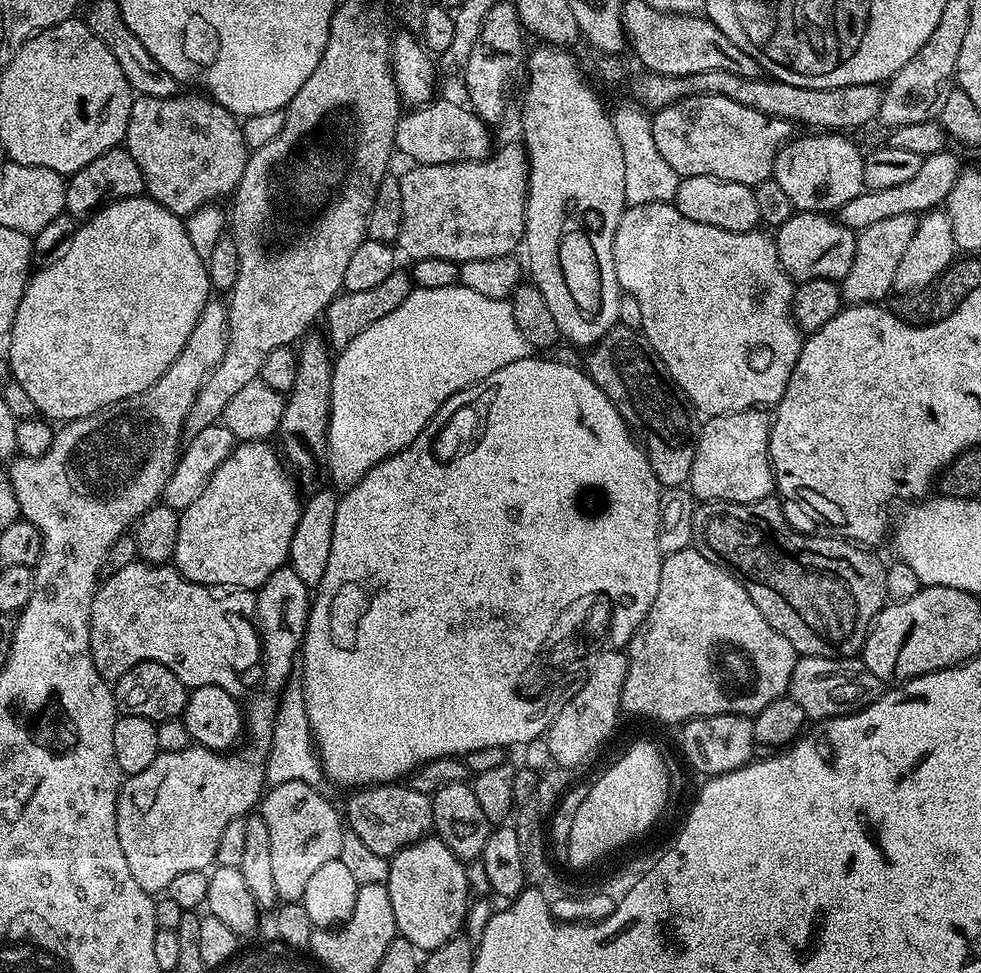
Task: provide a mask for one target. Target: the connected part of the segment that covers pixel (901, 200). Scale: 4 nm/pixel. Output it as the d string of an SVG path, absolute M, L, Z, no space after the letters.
M951 150L925 156L922 170L918 170L914 178L894 186L891 190L859 192L853 200L846 202L838 210L839 223L859 234L866 230L866 226L874 226L874 222L882 222L886 218L898 218L898 214L916 216L939 209L947 201L950 190L954 190L954 182L960 176L961 171L962 163L960 164L959 158Z

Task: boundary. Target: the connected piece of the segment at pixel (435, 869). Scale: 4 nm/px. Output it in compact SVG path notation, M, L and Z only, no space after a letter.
M425 838L406 846L391 857L386 883L390 890L390 902L394 906L394 922L399 935L406 937L421 953L427 954L452 940L464 928L464 917L468 915L470 895L468 893L465 865L435 838Z

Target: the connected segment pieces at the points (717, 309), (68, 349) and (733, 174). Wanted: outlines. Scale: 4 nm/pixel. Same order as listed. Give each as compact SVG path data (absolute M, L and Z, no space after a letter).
M675 203L667 204L633 204L625 207L620 216L620 225L614 234L614 270L618 274L621 289L638 301L642 310L642 335L648 344L662 358L662 362L670 370L674 382L690 398L697 413L705 417L721 416L731 412L742 412L746 408L759 409L761 406L775 406L780 403L782 394L790 382L790 374L798 362L798 354L802 343L802 333L796 324L794 315L794 281L782 270L782 262L778 262L778 250L775 239L761 230L735 232L722 230L718 226L706 226L706 222L693 222L676 209Z
M147 194L131 196L125 200L114 200L110 204L105 204L77 227L68 245L52 263L45 264L31 273L22 294L22 302L18 306L18 314L14 318L14 326L6 340L8 343L6 355L11 379L18 381L22 390L30 394L30 402L34 402L37 413L49 421L67 422L94 414L99 408L105 408L114 402L122 402L154 386L154 382L158 382L158 378L162 378L162 374L170 370L174 358L182 354L186 346L186 338L190 338L190 330L194 330L209 299L208 265L205 257L200 256L198 250L194 250L194 242L190 242L185 221L170 210L166 210L166 206L154 202Z
M683 96L678 102L659 109L652 116L652 129L658 154L662 154L662 158L674 166L677 176L713 176L749 186L773 179L774 162L794 136L794 126L788 120L750 110L750 106L742 106L742 102L730 102L730 98L721 96Z

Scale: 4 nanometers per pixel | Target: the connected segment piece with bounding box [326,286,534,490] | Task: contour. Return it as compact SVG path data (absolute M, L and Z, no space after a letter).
M459 286L442 290L413 287L402 306L390 310L386 318L378 318L374 326L366 326L335 357L326 453L327 475L332 475L337 485L332 484L340 490L353 488L374 466L410 446L451 396L468 392L471 384L483 385L502 366L524 360L533 352L522 330L518 330L518 322L514 322L514 310L508 300L486 298L486 294Z

